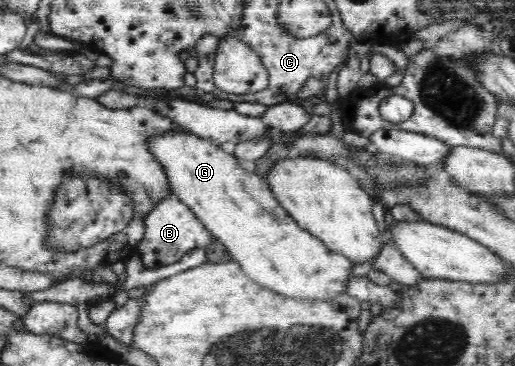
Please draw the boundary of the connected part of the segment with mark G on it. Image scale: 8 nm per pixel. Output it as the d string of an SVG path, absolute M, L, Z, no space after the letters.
M180 135L160 137L154 144L154 153L168 170L174 194L191 207L213 232L219 247L226 249L256 284L264 284L264 288L282 296L310 303L338 300L348 293L354 280L354 263L344 255L331 251L315 234L300 226L276 198L268 179L242 168L233 153L210 143L208 139Z

